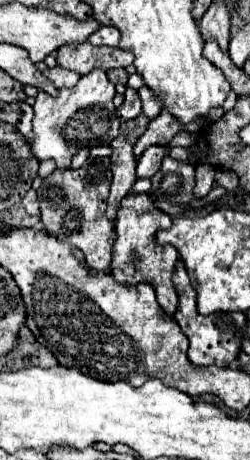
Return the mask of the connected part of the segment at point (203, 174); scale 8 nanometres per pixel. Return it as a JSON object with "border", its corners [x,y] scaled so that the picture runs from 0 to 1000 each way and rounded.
{"border":[[[788,359],[780,372],[784,400],[772,411],[772,422],[780,430],[812,435],[852,409],[860,365],[836,359]]]}

